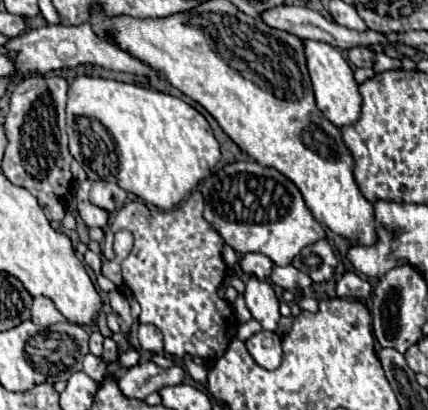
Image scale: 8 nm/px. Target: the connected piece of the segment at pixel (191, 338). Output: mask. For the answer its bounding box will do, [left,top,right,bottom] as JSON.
[102,190,238,360]

